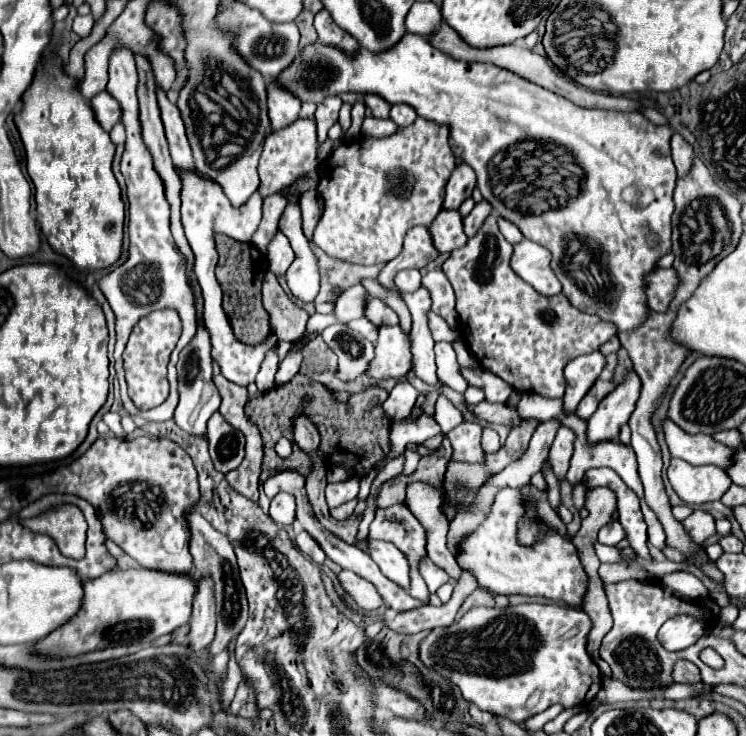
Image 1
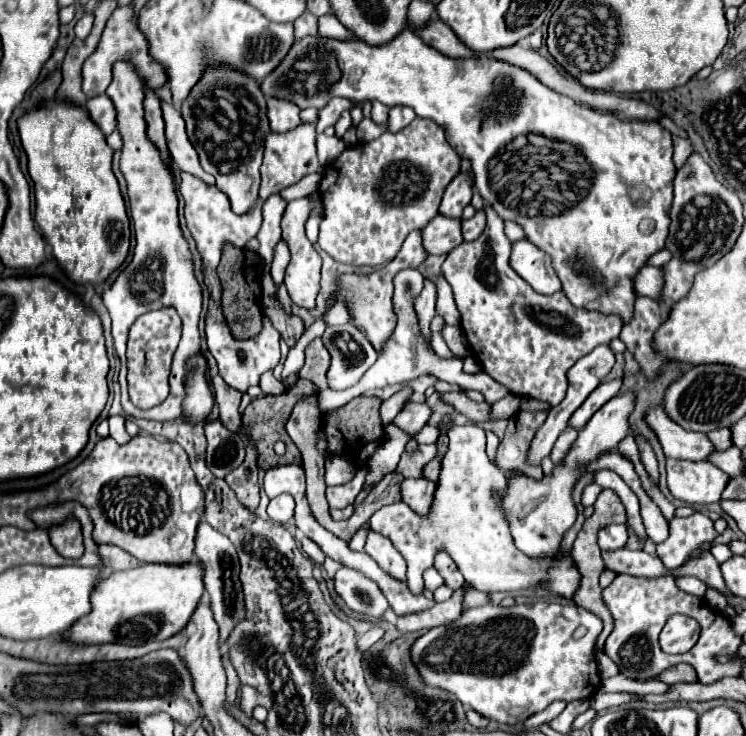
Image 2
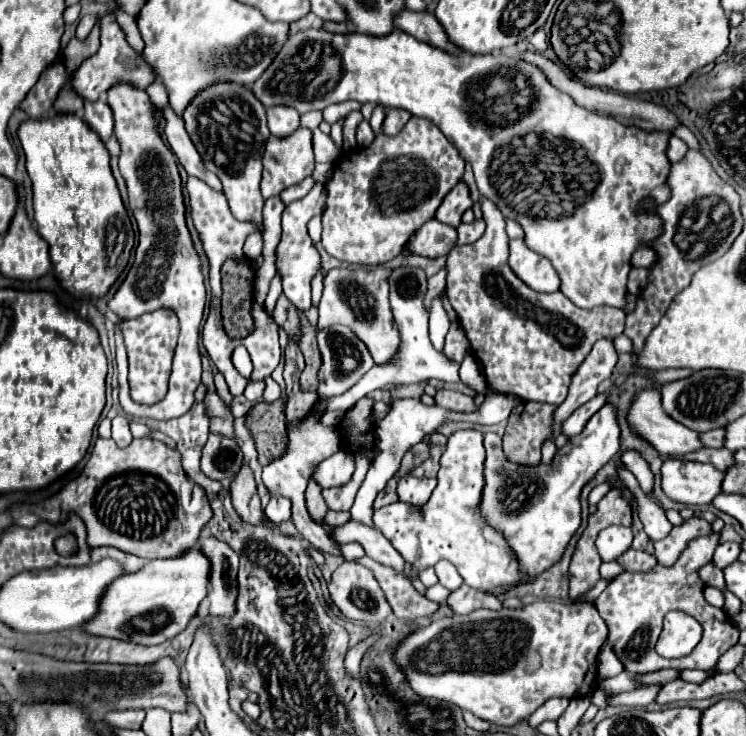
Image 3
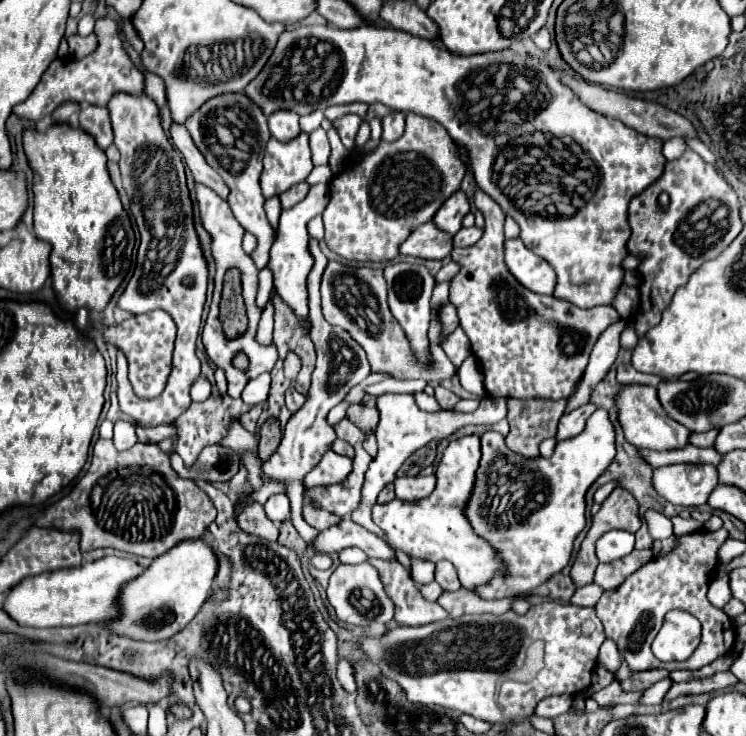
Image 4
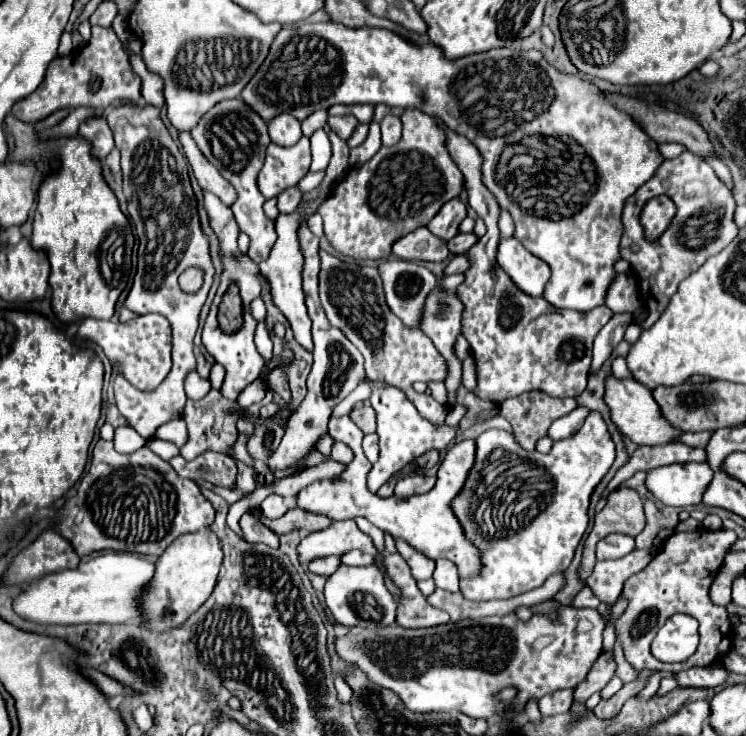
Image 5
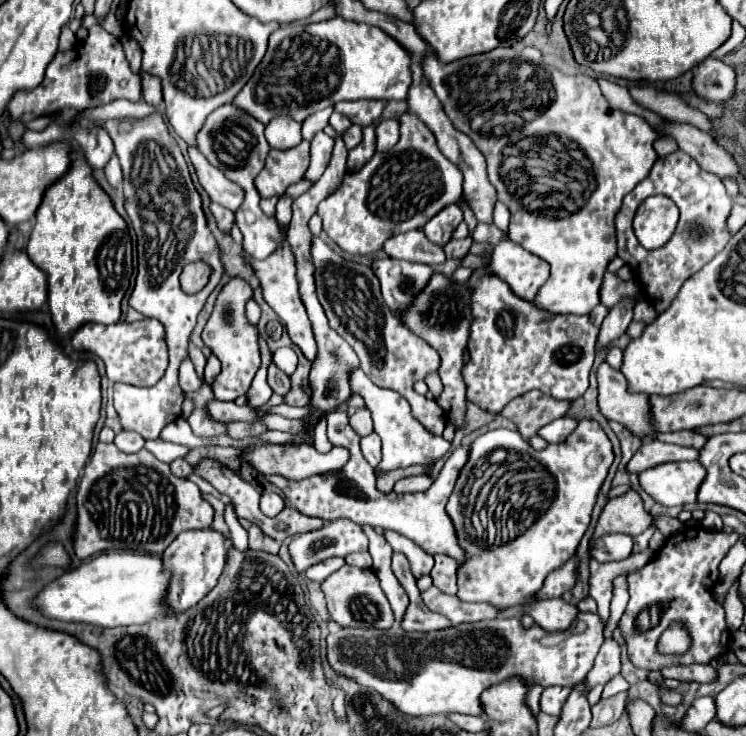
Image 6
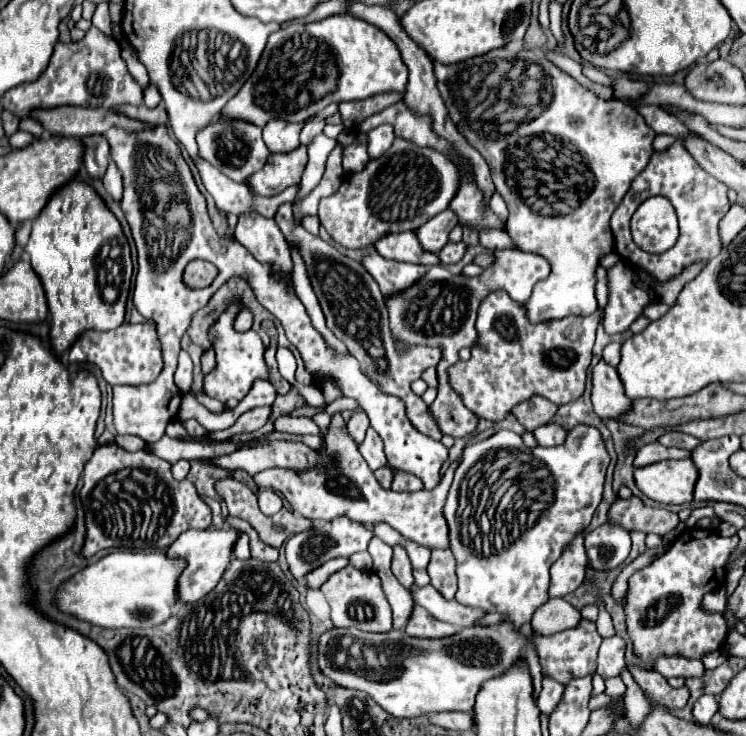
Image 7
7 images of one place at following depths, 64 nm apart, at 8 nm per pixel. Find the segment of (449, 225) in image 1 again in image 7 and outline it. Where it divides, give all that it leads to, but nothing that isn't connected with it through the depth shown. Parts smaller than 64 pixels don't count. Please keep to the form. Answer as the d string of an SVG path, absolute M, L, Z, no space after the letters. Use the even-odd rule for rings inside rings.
M400 232L400 234L382 236L374 244L374 248L376 248L378 254L382 254L388 260L424 264L424 266L438 264L438 256L422 250L418 240L416 240L416 236L414 236L414 232Z

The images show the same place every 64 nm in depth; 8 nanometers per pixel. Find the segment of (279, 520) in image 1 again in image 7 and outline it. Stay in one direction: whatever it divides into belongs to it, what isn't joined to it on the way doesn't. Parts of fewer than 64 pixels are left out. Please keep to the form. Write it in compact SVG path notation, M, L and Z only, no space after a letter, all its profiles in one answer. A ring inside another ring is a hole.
M262 490L258 492L258 506L266 516L272 516L282 508L282 500L274 490Z

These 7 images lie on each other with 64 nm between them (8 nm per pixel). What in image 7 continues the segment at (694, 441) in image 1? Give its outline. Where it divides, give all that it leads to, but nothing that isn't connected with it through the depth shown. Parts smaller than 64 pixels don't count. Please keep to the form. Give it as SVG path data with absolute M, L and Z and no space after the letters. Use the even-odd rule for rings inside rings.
M600 360L592 368L592 406L594 412L606 420L606 418L616 418L622 416L630 408L632 400L624 396L624 386L620 384L618 372Z

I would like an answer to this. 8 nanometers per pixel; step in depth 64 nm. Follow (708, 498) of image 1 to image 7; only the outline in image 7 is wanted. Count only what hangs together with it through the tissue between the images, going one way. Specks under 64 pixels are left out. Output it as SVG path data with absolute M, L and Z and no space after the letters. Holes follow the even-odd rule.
M664 460L634 470L638 490L660 504L692 502L698 470L692 460Z

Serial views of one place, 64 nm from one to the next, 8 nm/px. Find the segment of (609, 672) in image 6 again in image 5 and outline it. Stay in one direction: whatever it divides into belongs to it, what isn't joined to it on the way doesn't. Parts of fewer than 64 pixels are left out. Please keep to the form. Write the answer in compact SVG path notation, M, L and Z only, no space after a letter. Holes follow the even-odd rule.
M602 652L598 658L596 658L596 664L592 666L592 670L588 672L588 676L582 680L582 684L576 686L574 690L574 698L578 702L586 702L594 692L600 692L608 682L610 678L614 676L616 672L616 660L614 660L614 652Z

